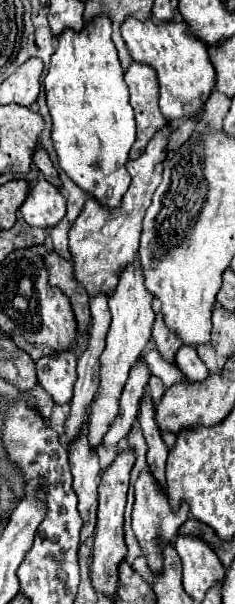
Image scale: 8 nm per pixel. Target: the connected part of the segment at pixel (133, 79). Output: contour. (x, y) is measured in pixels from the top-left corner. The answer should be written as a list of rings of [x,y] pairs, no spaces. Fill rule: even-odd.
[[[132,62],[124,74],[130,92],[130,106],[134,108],[136,118],[136,142],[130,150],[130,160],[136,160],[152,136],[166,126],[164,116],[158,108],[158,82],[150,66]]]

